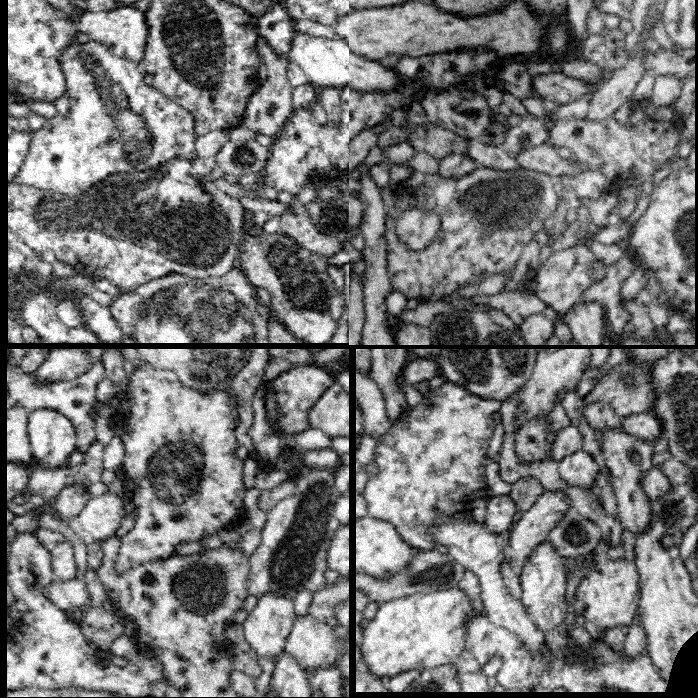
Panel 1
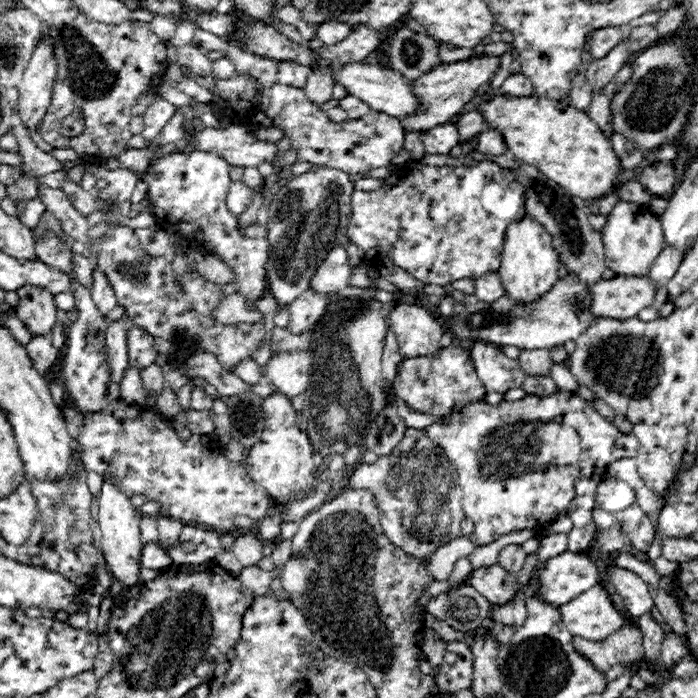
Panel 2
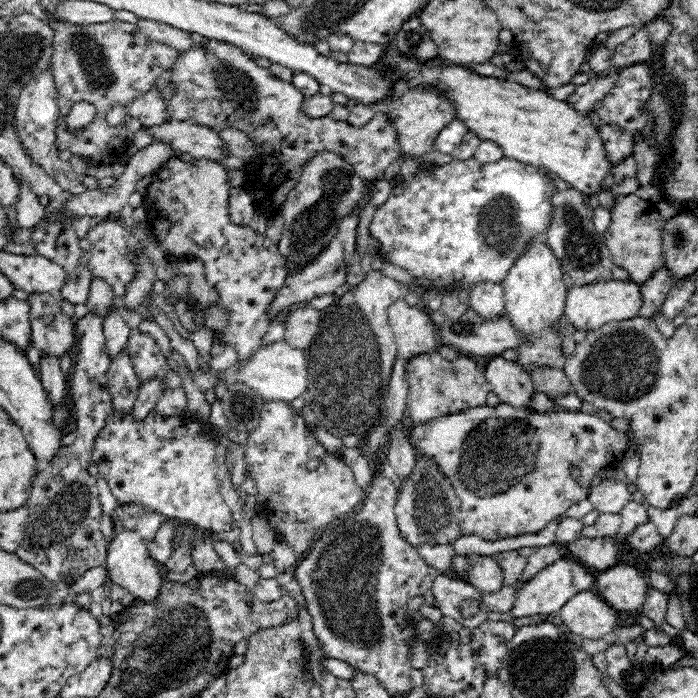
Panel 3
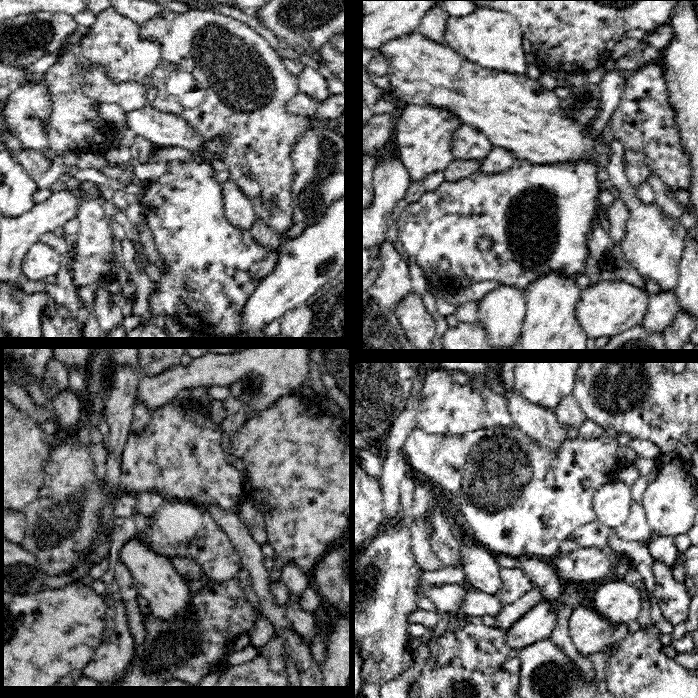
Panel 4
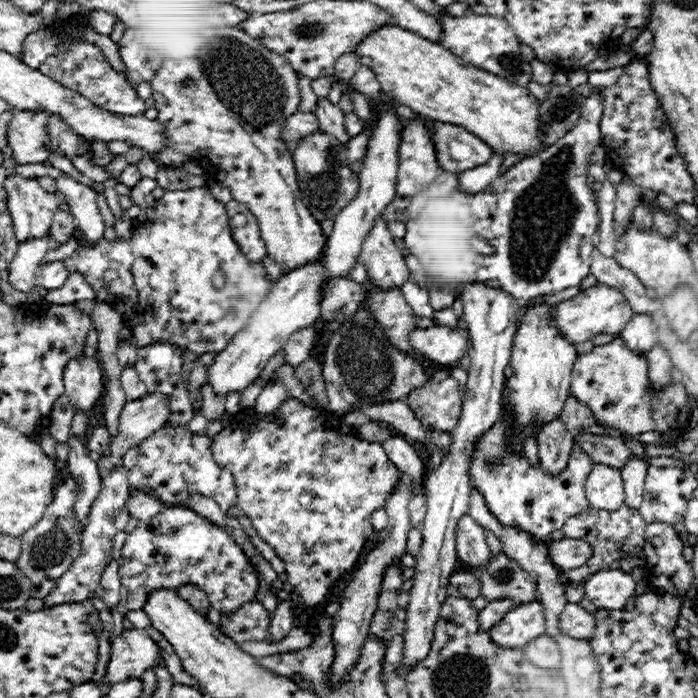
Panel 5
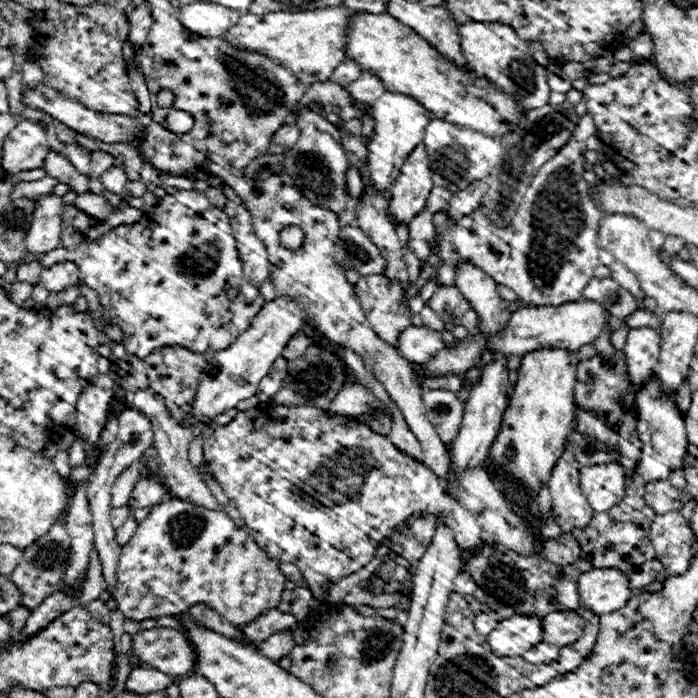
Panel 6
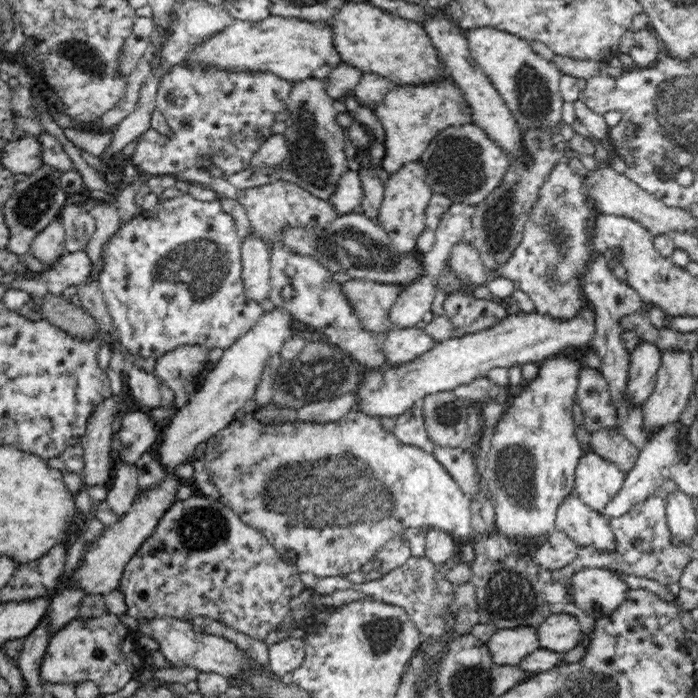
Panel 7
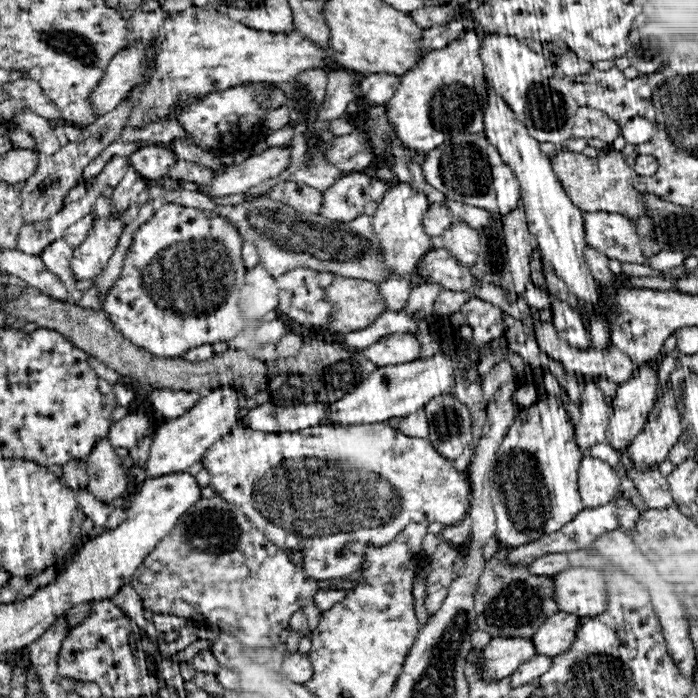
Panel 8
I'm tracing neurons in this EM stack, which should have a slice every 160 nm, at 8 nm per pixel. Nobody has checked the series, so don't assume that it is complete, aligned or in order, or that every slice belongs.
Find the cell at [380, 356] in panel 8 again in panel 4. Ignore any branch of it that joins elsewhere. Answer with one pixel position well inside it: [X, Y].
[465, 341]

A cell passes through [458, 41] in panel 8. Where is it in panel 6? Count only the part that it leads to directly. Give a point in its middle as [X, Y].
[400, 121]

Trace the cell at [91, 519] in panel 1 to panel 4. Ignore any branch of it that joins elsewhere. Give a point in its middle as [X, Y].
[612, 503]

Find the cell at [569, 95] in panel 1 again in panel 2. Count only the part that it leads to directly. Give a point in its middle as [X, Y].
[37, 309]

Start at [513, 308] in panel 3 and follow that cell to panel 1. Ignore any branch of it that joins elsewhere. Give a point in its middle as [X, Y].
[370, 547]

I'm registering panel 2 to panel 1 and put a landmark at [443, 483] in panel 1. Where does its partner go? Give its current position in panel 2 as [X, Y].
[429, 204]

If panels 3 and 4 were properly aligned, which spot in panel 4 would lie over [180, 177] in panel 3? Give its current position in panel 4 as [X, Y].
[175, 164]

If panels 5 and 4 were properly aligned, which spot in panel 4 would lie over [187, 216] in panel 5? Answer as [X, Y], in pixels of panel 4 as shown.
[182, 203]

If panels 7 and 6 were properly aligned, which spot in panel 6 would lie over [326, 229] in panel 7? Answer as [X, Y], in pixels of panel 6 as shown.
[326, 229]

